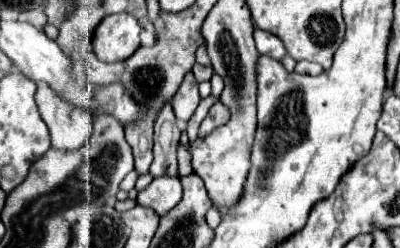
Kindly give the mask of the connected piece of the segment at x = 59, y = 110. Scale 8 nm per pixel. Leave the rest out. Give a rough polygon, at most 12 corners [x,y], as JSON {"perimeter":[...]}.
{"perimeter":[[46,84],[36,102],[52,148],[80,150],[92,116],[62,104]]}

